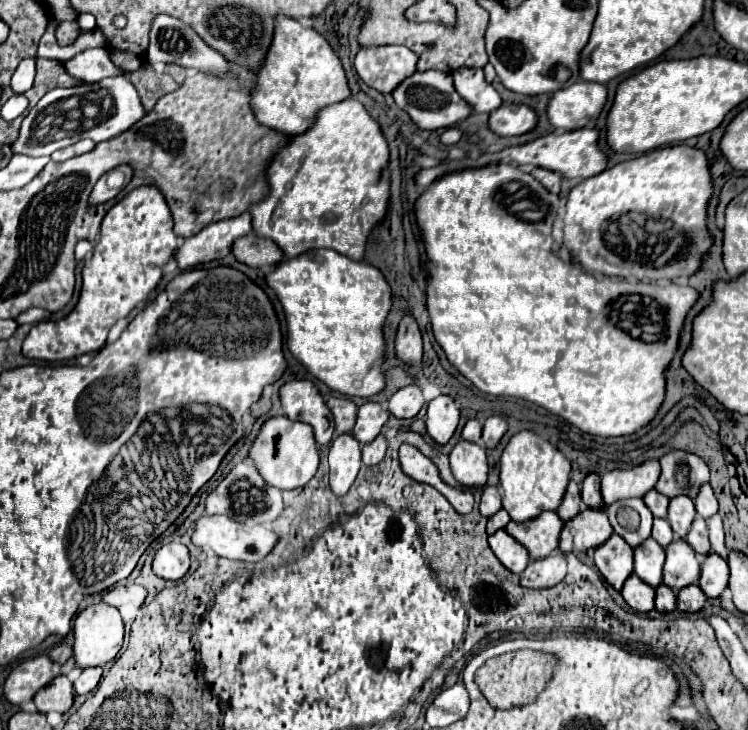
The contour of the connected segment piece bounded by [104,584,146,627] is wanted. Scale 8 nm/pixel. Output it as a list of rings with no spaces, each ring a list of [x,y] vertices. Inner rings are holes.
[[[137,584],[118,586],[104,594],[104,602],[118,606],[118,610],[126,620],[127,627],[132,627],[134,620],[138,618],[140,608],[146,606],[145,598],[145,588]]]

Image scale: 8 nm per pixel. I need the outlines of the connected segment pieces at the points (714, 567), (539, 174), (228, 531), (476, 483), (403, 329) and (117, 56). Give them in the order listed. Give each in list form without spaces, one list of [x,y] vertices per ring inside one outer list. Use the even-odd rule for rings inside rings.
[[[712,552],[702,564],[700,588],[708,598],[720,598],[726,586],[728,586],[728,562],[724,562],[716,552]]]
[[[534,168],[530,172],[546,190],[554,192],[554,194],[560,194],[560,174],[552,172],[552,170],[544,170],[544,168]]]
[[[202,516],[196,524],[194,524],[194,534],[192,534],[192,542],[200,548],[208,548],[214,550],[218,556],[224,556],[228,560],[240,560],[240,562],[260,562],[262,558],[266,558],[272,548],[278,542],[278,534],[264,524],[258,526],[248,526],[248,524],[240,524],[240,522],[232,522],[232,518],[224,518],[224,516]]]
[[[460,440],[454,450],[450,452],[450,466],[452,474],[462,486],[472,486],[482,490],[488,480],[488,460],[486,450],[478,444]]]
[[[404,314],[398,324],[396,352],[408,364],[422,360],[422,336],[420,336],[416,320],[410,314]]]
[[[114,50],[110,52],[110,58],[116,66],[122,68],[125,72],[134,72],[142,65],[141,59],[132,54],[132,52],[122,52],[122,50]]]

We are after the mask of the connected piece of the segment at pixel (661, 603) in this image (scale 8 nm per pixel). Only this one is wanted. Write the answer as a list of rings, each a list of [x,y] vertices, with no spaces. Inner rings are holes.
[[[658,586],[656,588],[656,610],[666,614],[666,612],[674,612],[676,610],[676,596],[668,586]]]

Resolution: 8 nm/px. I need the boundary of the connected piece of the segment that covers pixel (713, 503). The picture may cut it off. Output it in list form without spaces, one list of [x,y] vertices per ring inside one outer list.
[[[702,486],[700,488],[700,494],[696,498],[696,512],[704,520],[708,520],[710,516],[718,514],[718,500],[716,500],[716,496],[714,496],[714,492],[712,492],[710,486]]]

